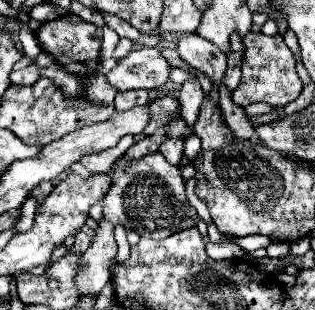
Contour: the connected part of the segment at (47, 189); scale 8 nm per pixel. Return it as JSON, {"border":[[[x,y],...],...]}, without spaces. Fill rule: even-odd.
{"border":[[[40,182],[28,196],[34,196],[34,200],[36,200],[36,204],[38,206],[42,206],[42,202],[48,198],[48,194],[52,192],[52,184],[50,182]]]}

